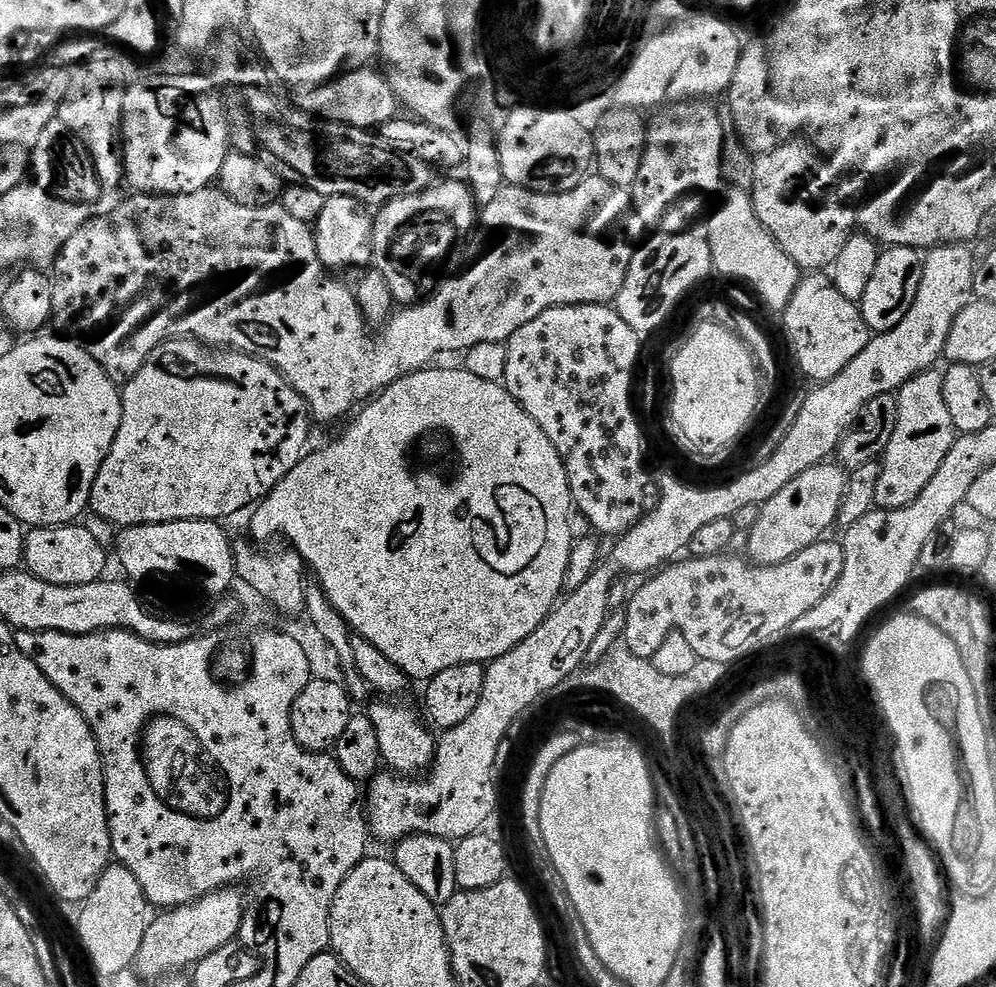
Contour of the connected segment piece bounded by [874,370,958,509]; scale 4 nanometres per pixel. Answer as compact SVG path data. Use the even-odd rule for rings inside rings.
M940 370L923 372L901 386L896 396L898 426L894 426L894 438L890 438L890 446L884 451L881 478L874 495L877 509L910 506L926 490L930 478L938 474L938 466L942 466L946 454L950 454L950 446L954 446L958 433L946 407L946 398L942 398L943 377Z

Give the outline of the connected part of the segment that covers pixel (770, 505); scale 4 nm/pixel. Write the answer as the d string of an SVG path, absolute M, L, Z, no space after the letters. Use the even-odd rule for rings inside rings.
M825 462L798 474L794 482L789 482L760 505L758 522L747 533L748 552L757 564L781 564L794 554L806 550L806 546L817 544L829 535L837 523L840 507L846 494L849 473L839 463Z

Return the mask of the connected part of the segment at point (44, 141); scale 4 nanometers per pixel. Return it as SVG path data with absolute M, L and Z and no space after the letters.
M59 118L50 122L46 130L38 137L38 146L34 146L34 154L30 165L30 176L42 190L48 191L54 198L65 199L72 203L97 203L102 195L98 182L98 174L94 170L94 162L86 150L86 146Z

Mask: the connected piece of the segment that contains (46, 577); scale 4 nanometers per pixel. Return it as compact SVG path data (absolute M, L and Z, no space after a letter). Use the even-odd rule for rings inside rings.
M75 523L59 528L32 528L24 537L24 564L33 576L54 586L86 586L101 579L108 568L109 553L94 539L94 534Z

